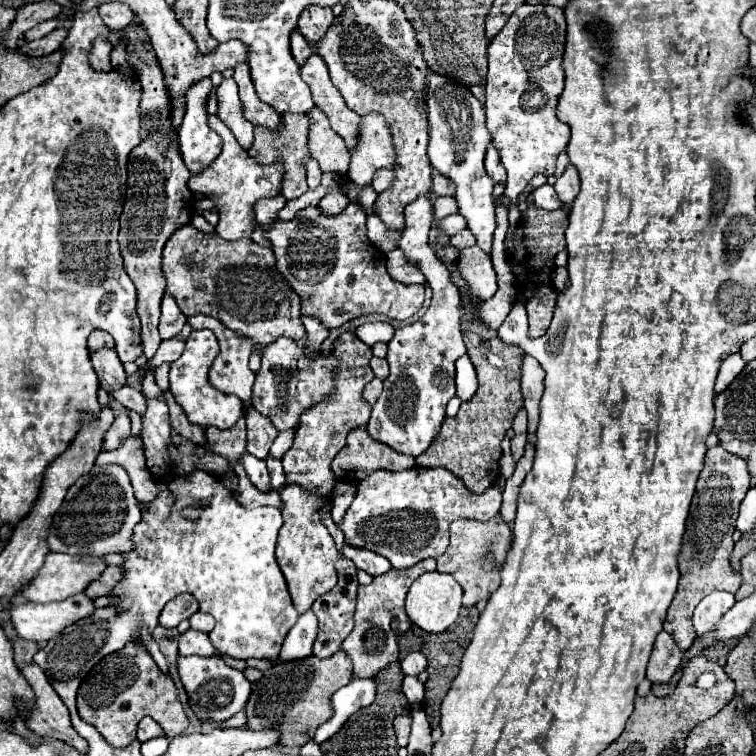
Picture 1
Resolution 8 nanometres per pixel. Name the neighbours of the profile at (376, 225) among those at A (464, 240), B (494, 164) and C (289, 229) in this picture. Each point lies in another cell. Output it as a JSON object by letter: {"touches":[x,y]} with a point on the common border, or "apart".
{"A":"apart","B":"apart","C":{"touches":[369,238]}}

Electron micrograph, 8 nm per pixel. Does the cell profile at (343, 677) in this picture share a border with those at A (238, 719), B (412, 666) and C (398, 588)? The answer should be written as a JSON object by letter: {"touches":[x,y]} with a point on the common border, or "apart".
{"A":{"touches":[246,717]},"B":"apart","C":{"touches":[349,658]}}

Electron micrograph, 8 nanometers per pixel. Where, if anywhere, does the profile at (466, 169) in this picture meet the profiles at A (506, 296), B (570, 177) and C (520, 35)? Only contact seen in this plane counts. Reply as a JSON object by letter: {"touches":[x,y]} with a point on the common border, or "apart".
{"A":{"touches":[494,230]},"B":"apart","C":{"touches":[486,125]}}

